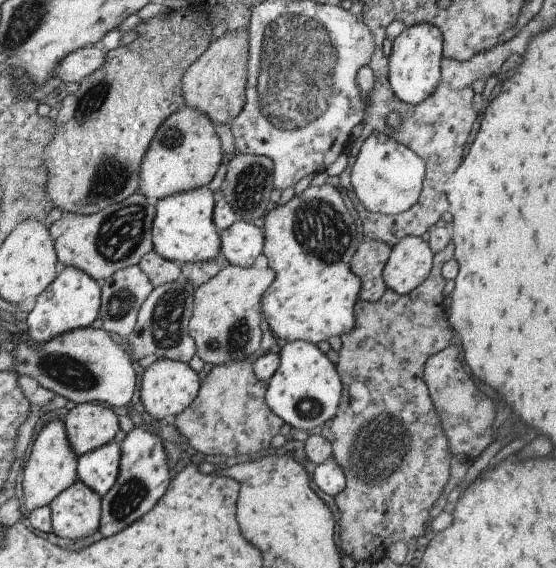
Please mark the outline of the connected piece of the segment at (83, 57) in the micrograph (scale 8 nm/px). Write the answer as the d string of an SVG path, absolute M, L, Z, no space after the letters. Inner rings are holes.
M93 45L83 46L68 53L61 63L57 64L57 77L64 83L78 82L82 77L97 69L104 60L105 50L99 50Z

